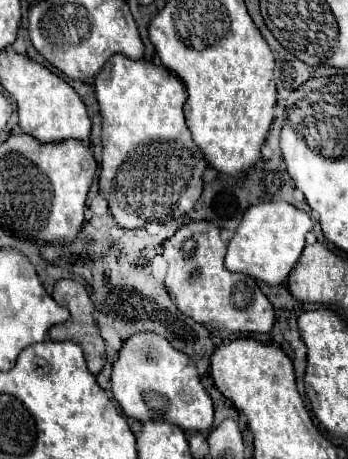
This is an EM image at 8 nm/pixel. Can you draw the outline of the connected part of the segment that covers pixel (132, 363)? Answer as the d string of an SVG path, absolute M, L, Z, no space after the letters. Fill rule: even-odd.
M153 331L135 333L123 343L117 361L113 363L111 383L115 401L131 419L141 423L167 421L185 431L205 431L213 425L213 401L201 385L193 359L175 351L165 337Z

